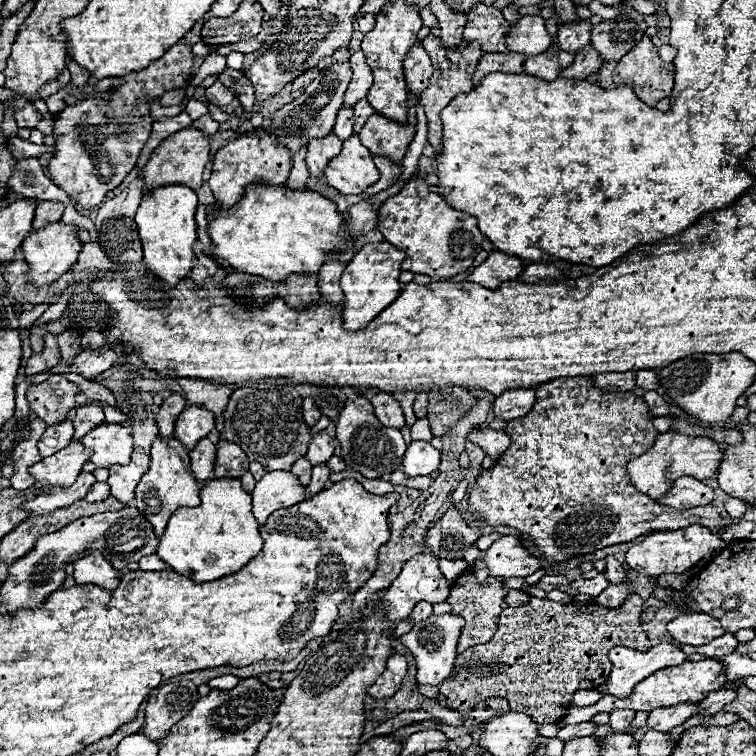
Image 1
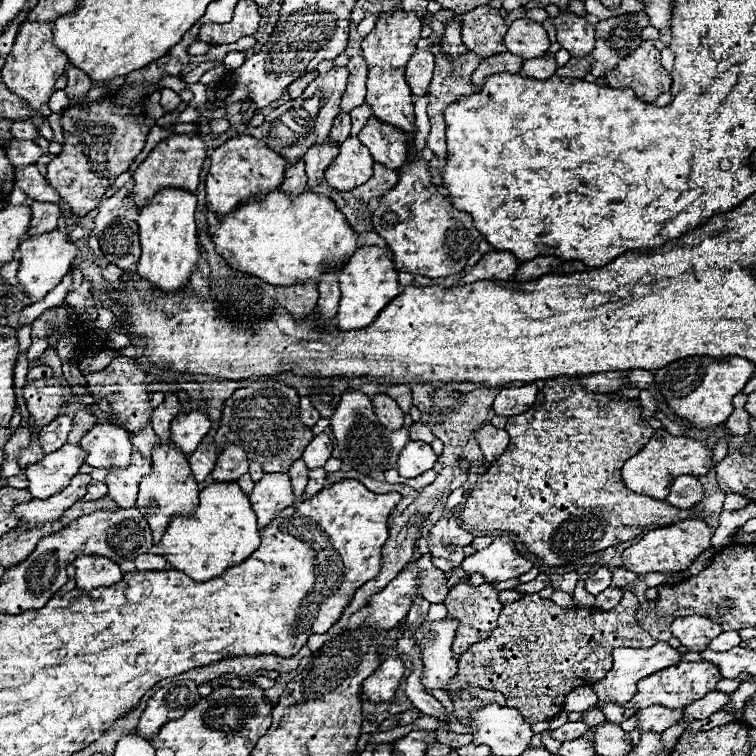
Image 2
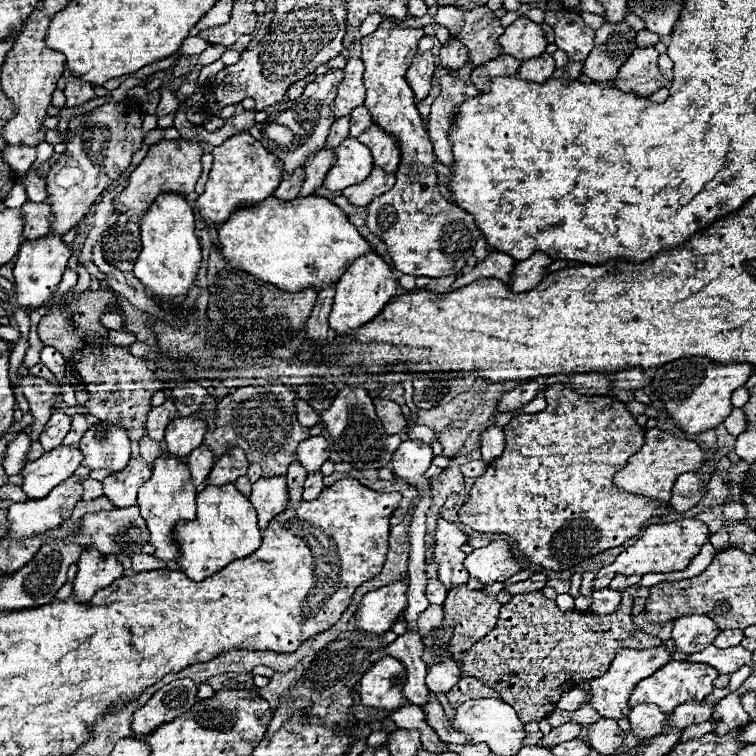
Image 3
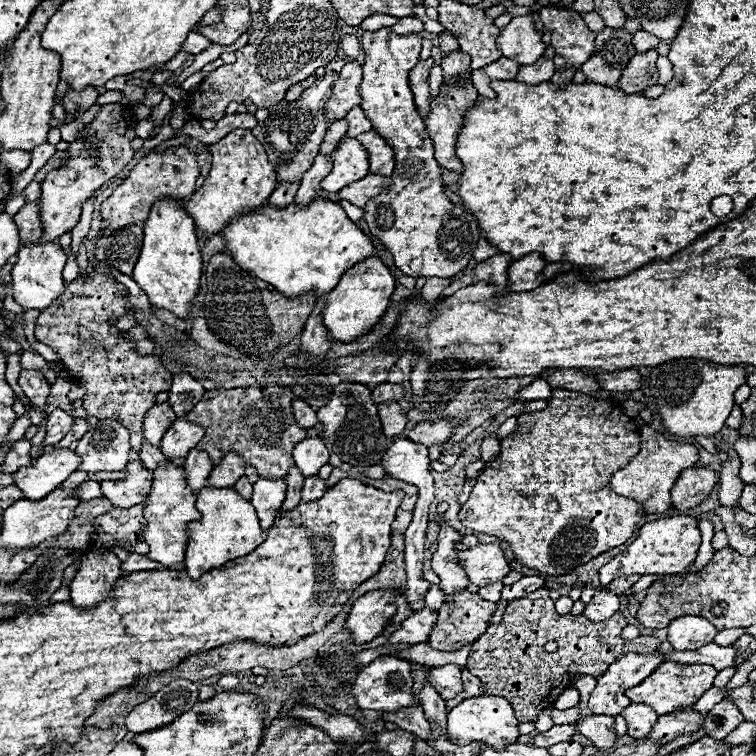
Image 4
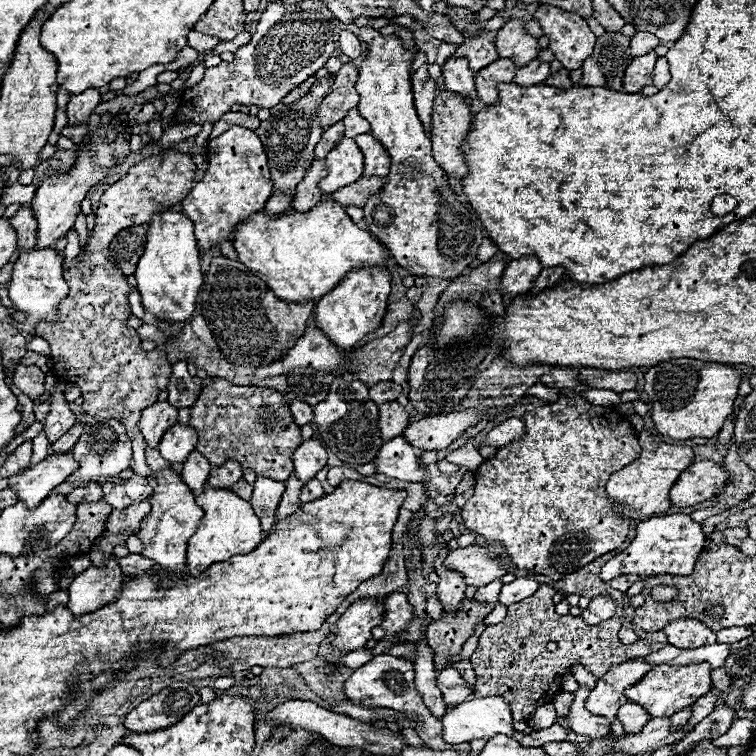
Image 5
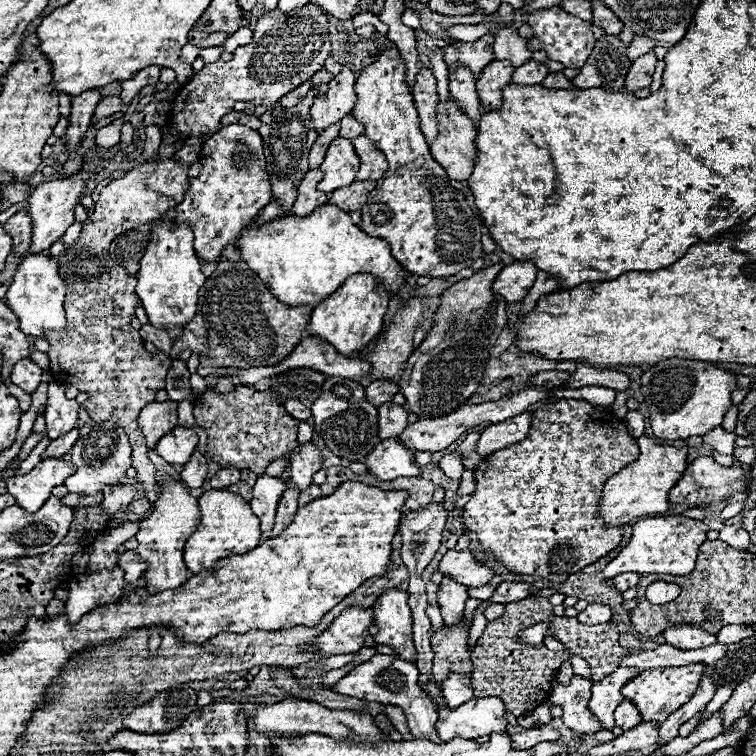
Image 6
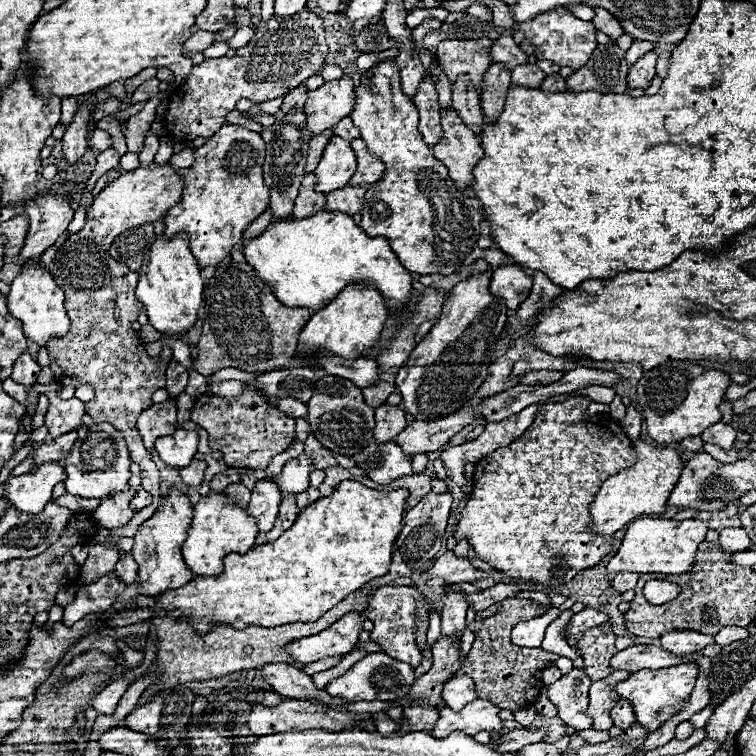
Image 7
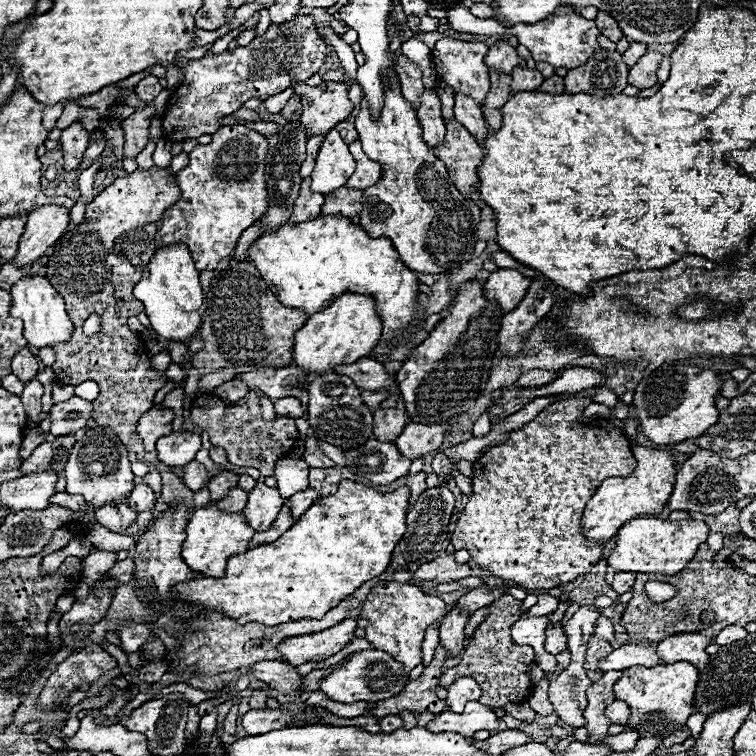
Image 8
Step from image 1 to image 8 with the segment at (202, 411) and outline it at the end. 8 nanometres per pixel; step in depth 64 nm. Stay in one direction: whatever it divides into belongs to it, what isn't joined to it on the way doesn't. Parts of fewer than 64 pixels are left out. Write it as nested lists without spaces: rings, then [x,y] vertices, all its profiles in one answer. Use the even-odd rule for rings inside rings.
[[[172,432],[170,436],[162,436],[156,442],[158,460],[166,466],[186,466],[194,460],[200,450],[200,434],[190,432]]]

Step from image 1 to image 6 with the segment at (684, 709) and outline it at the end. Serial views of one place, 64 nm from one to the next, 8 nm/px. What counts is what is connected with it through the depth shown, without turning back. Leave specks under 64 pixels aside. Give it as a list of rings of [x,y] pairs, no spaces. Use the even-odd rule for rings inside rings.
[[[622,702],[616,712],[614,712],[614,718],[616,718],[616,726],[620,726],[622,730],[632,730],[634,726],[638,726],[642,722],[642,716],[640,716],[640,710],[632,704],[632,702]]]

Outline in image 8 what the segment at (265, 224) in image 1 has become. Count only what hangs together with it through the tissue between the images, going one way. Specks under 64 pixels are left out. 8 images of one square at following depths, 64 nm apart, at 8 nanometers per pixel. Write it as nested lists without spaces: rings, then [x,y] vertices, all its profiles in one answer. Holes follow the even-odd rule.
[[[318,216],[308,222],[296,222],[296,224],[284,224],[278,230],[264,232],[254,244],[248,248],[250,262],[258,268],[262,278],[276,286],[274,294],[284,306],[306,310],[306,314],[316,314],[328,306],[328,302],[334,302],[336,296],[344,292],[358,292],[358,294],[372,294],[376,298],[378,314],[384,322],[384,340],[394,340],[398,332],[404,332],[406,326],[412,322],[412,312],[416,306],[418,296],[418,280],[412,270],[408,270],[398,252],[394,250],[392,242],[388,238],[370,238],[362,228],[354,226],[350,218],[344,216]]]

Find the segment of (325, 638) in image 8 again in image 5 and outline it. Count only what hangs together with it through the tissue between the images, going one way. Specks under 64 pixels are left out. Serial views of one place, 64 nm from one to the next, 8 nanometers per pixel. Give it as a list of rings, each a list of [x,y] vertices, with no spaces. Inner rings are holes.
[[[364,598],[354,602],[334,626],[332,646],[340,650],[360,650],[372,638],[372,630],[384,618],[384,598]]]

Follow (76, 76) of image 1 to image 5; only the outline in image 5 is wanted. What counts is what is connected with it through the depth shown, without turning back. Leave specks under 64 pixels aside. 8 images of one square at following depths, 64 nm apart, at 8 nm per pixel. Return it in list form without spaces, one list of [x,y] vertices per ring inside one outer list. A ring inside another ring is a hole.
[[[96,88],[84,90],[82,94],[70,94],[68,104],[66,104],[68,124],[74,126],[74,124],[78,124],[78,122],[88,120],[98,102],[100,102],[100,92],[98,92]]]

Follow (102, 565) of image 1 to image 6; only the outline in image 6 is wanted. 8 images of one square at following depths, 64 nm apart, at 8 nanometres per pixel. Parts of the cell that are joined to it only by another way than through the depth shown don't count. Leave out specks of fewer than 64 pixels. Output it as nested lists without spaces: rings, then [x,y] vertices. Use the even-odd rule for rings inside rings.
[[[116,566],[112,570],[96,570],[92,574],[80,574],[70,584],[68,602],[66,602],[66,616],[74,624],[84,614],[114,604],[124,596],[124,572]]]

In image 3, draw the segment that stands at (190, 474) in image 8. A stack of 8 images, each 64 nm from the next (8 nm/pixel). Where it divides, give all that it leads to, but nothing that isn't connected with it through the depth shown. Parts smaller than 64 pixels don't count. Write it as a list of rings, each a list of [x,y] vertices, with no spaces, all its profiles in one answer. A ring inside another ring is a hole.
[[[200,446],[186,458],[186,464],[192,472],[192,484],[200,486],[214,468],[214,454],[206,446]]]

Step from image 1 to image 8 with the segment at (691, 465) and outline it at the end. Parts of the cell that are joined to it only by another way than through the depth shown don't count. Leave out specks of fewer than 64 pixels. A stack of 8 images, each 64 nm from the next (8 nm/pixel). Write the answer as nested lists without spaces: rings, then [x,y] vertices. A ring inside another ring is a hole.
[[[636,444],[632,448],[634,456],[638,458],[638,466],[630,476],[614,476],[606,478],[596,494],[590,498],[584,510],[584,522],[582,522],[582,534],[588,536],[588,540],[594,542],[608,542],[616,532],[632,518],[646,516],[646,514],[660,514],[672,494],[672,486],[676,482],[676,462],[670,452],[654,450]]]

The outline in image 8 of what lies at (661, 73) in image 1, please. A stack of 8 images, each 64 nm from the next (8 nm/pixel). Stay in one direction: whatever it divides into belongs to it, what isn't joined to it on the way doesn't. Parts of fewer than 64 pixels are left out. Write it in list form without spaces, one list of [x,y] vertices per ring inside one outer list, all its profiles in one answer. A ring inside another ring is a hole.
[[[646,52],[632,68],[630,68],[630,76],[628,76],[628,84],[636,86],[636,88],[650,88],[656,84],[656,68],[662,60],[662,54],[658,52]]]

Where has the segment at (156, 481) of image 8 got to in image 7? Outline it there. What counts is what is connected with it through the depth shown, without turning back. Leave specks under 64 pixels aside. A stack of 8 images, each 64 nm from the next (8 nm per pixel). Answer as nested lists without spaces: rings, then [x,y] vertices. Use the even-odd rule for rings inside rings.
[[[154,162],[150,166],[140,166],[132,172],[124,172],[120,178],[116,178],[112,184],[108,184],[96,196],[96,200],[88,208],[84,228],[76,236],[68,236],[64,240],[64,244],[60,246],[60,250],[56,254],[56,260],[50,264],[52,274],[58,278],[58,284],[62,286],[62,290],[66,294],[64,306],[66,306],[68,318],[72,322],[70,324],[70,334],[64,334],[62,338],[52,338],[48,342],[50,346],[46,344],[46,348],[50,352],[50,358],[52,358],[50,368],[56,374],[56,382],[60,382],[62,386],[90,384],[94,388],[96,396],[90,402],[86,402],[86,412],[92,416],[92,420],[96,424],[110,422],[118,430],[122,430],[122,434],[126,438],[126,444],[128,444],[128,450],[130,450],[130,456],[132,456],[132,462],[136,462],[142,468],[142,472],[140,472],[142,488],[146,492],[150,492],[152,498],[154,498],[152,508],[156,508],[160,504],[160,492],[158,492],[160,478],[158,478],[158,468],[148,458],[148,450],[144,448],[142,436],[136,430],[136,418],[142,410],[146,410],[152,404],[152,394],[156,390],[164,388],[164,384],[166,384],[164,374],[166,374],[168,364],[164,364],[158,356],[156,358],[148,356],[138,332],[132,330],[132,326],[130,326],[138,318],[138,314],[144,310],[142,302],[138,302],[138,298],[134,296],[134,290],[136,290],[136,284],[138,284],[138,272],[130,272],[126,264],[112,260],[108,256],[108,250],[110,250],[114,238],[118,238],[122,232],[126,232],[134,226],[140,226],[144,222],[158,222],[170,210],[170,206],[176,206],[180,202],[182,190],[184,190],[182,174],[180,174],[180,170],[172,168],[170,162],[168,164],[156,164]]]

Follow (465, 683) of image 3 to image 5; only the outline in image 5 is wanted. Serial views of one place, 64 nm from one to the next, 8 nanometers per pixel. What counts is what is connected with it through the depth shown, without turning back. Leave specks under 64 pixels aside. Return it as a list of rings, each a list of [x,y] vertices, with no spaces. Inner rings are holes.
[[[462,600],[460,604],[462,604],[462,606],[458,606],[458,610],[456,610],[454,614],[442,612],[442,618],[436,620],[436,622],[432,622],[432,624],[428,626],[428,630],[426,630],[426,640],[428,640],[428,646],[438,652],[438,656],[434,658],[436,670],[442,670],[442,668],[446,668],[446,666],[458,668],[460,676],[468,682],[468,686],[470,686],[472,692],[474,692],[476,676],[474,676],[474,670],[472,670],[470,662],[468,662],[468,660],[464,660],[464,662],[446,662],[446,658],[448,658],[448,656],[454,656],[454,654],[458,654],[458,652],[462,650],[464,642],[474,634],[476,624],[482,622],[482,620],[494,610],[494,604],[490,604],[490,602],[478,602],[478,600]]]

